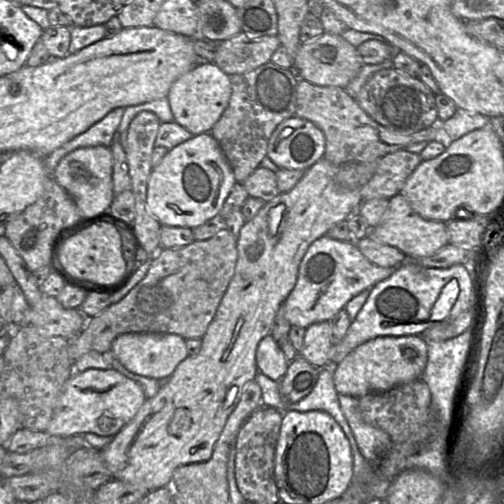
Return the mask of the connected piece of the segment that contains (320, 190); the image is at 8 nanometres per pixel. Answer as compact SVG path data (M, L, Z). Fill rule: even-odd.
M323 157L305 171L300 181L289 192L279 193L279 195L277 195L271 201L265 202L265 205L255 215L255 217L245 222L240 230L239 236L237 237L238 258L236 262L235 273L217 308L213 320L209 324L206 333L201 338L202 346L200 351L195 356L188 355L186 359L177 366L169 378L160 379L159 384L161 385L161 388L158 393L153 398L146 399L134 418L128 424L126 424L117 435L114 436L114 439L106 447L101 450L106 466L111 472L113 479L128 482L136 486L145 486L148 490L152 491L170 486L173 472L178 467L187 464L202 463L210 459L214 445L216 444L228 417L233 412L240 400L244 385L247 382L255 379L255 375L257 373L256 351L258 344L261 339L271 334L276 314L296 284L299 265L303 256L305 255L309 246L315 240L326 235L328 230L330 230L335 224L348 219L351 215L358 212L358 209L363 202L360 189L371 179L377 164L378 161L344 164L353 165L358 171L358 188L351 190L343 188L337 184L335 180L337 166L334 166Z

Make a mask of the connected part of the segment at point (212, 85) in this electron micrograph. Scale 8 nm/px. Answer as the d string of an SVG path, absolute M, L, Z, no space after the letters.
M214 63L196 65L179 77L170 87L167 99L174 121L192 135L210 133L227 107L231 96L231 76Z

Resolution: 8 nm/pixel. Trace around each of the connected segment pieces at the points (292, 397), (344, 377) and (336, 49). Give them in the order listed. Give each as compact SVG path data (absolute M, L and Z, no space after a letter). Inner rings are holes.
M297 356L288 367L279 383L279 392L284 403L292 405L307 396L314 388L319 369L304 358Z
M421 335L383 336L369 340L333 366L333 379L338 394L360 398L384 392L420 378L427 364L427 341Z
M323 33L309 43L301 44L294 60L293 70L298 78L319 86L345 88L356 76L362 66L362 60L356 47L346 41L340 34Z

